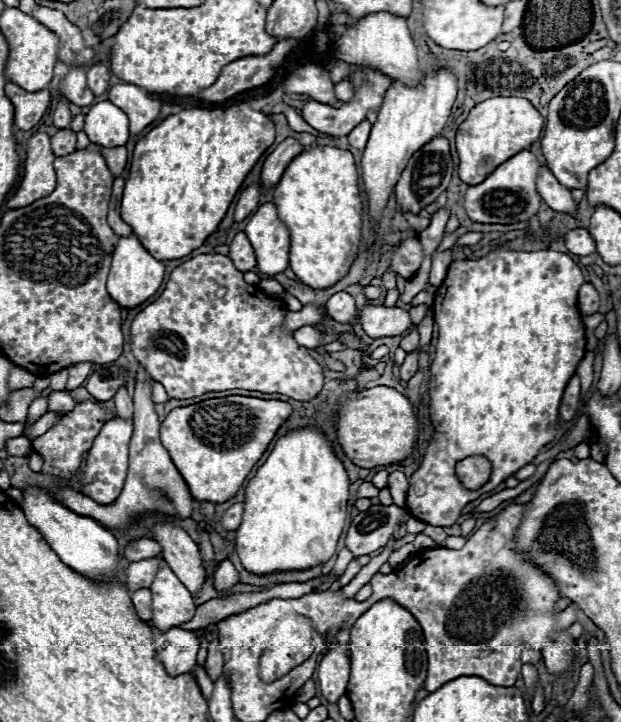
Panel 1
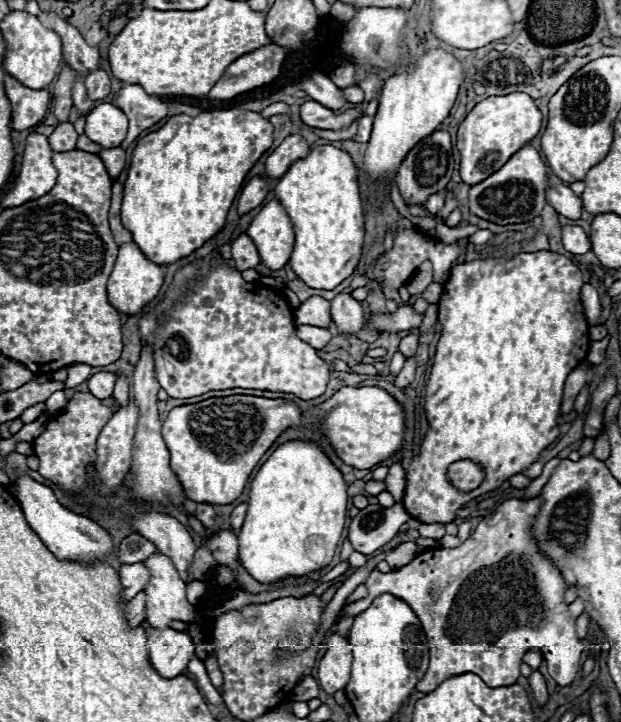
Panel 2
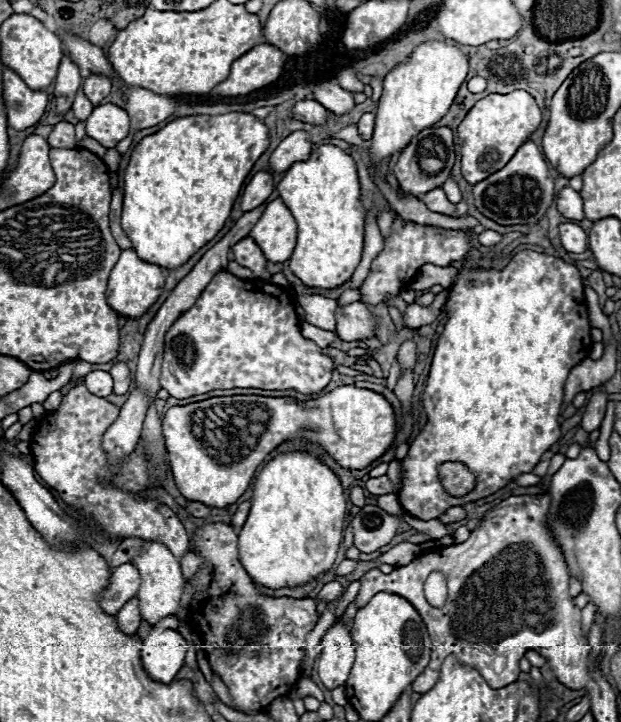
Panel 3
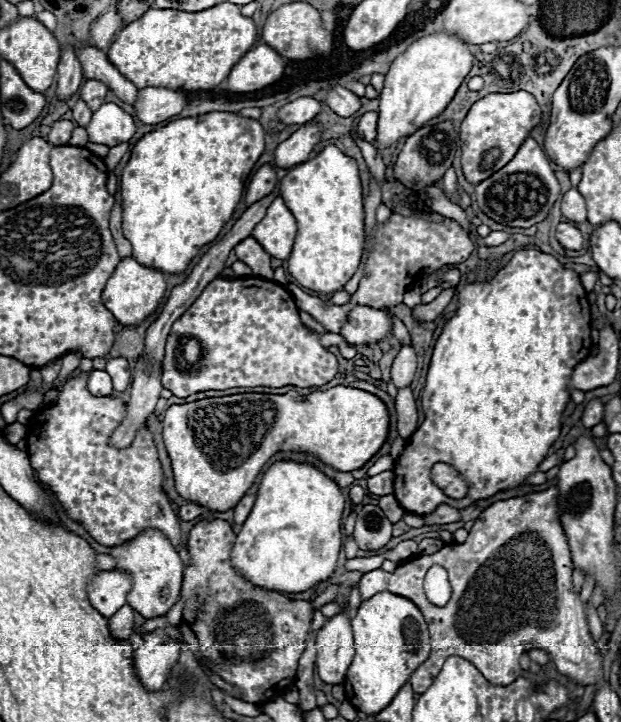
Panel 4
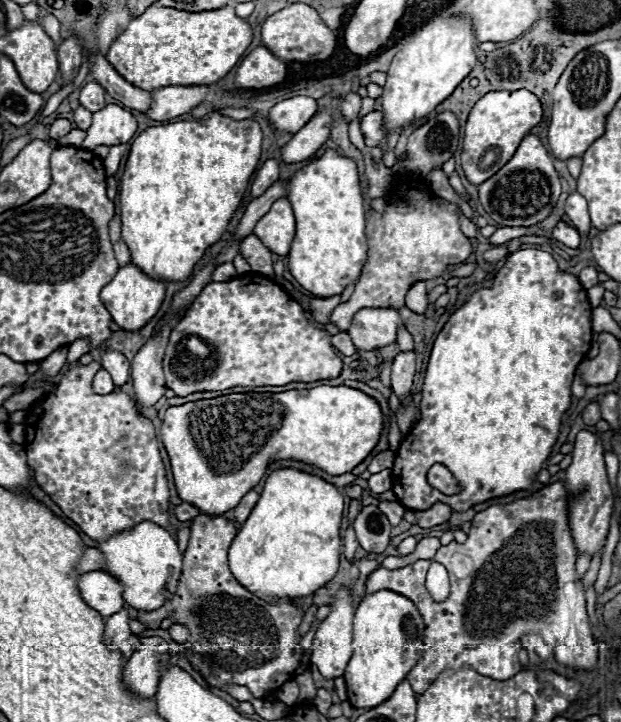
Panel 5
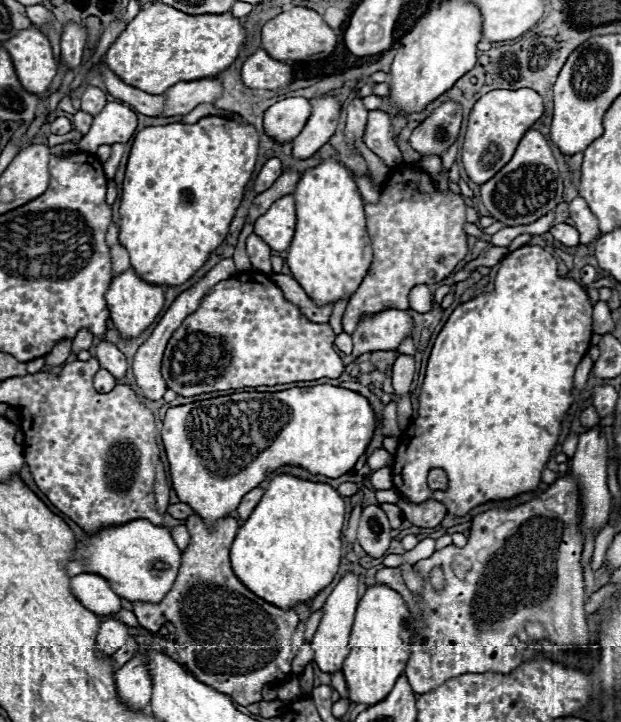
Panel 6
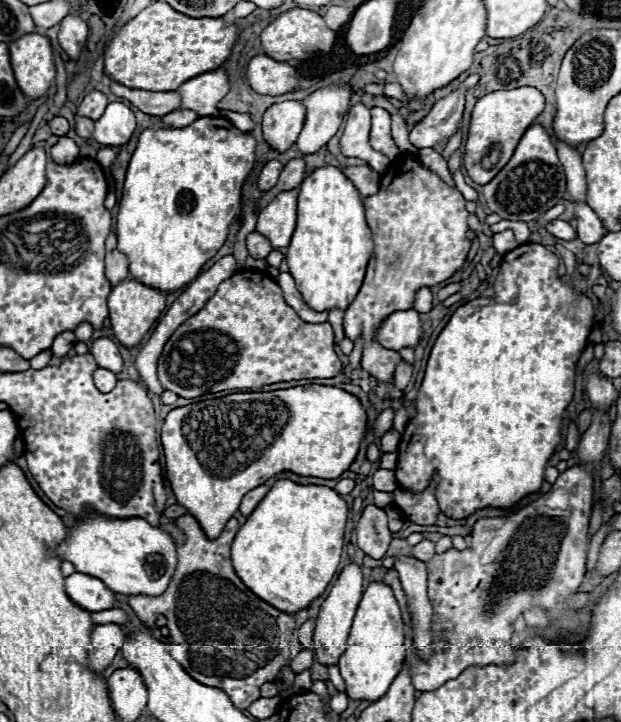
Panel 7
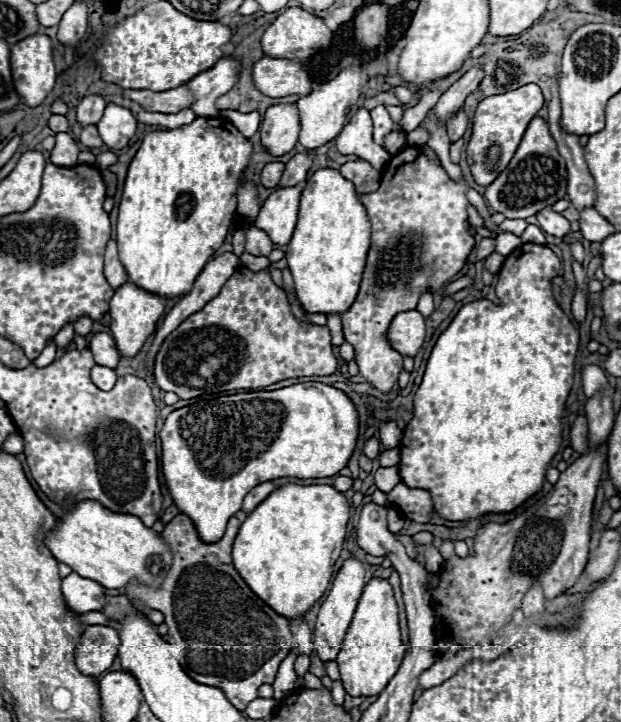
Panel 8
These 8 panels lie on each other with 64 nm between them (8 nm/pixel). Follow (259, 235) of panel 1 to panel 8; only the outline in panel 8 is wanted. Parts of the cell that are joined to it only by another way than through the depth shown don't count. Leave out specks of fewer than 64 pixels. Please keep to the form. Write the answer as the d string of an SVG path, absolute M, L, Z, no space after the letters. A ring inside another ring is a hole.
M304 182L280 188L272 192L266 202L260 208L260 214L256 218L256 226L264 230L274 244L288 244L292 238L292 232L296 228L296 214L298 214L298 202L300 194L304 190Z

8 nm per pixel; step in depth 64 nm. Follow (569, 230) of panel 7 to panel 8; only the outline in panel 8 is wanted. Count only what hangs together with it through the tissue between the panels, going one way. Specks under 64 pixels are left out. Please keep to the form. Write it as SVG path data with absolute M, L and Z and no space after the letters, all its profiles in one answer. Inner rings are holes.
M552 206L550 208L544 208L536 214L536 220L538 220L538 226L546 232L546 234L552 234L552 236L566 236L568 230L570 230L570 222L560 214L560 212L554 212Z

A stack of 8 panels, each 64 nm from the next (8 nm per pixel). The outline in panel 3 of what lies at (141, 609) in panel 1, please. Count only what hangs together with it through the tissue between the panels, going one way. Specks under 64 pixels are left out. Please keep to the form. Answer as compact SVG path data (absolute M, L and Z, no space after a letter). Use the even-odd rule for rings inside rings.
M132 598L128 600L116 614L116 622L118 622L118 628L124 632L124 634L134 634L138 624L140 624L140 610L138 610L138 600Z

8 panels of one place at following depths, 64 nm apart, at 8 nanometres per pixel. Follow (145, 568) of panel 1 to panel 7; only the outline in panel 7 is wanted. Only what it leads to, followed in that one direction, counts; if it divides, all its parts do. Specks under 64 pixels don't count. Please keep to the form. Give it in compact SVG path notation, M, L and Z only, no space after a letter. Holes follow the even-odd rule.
M74 572L64 580L64 590L68 598L88 612L110 610L114 604L114 594L104 586L102 580Z

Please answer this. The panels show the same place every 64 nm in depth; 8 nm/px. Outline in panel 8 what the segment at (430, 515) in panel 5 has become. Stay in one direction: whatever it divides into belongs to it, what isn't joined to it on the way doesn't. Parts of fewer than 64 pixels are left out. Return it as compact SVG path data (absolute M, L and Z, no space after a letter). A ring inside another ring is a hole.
M398 482L388 492L388 502L392 502L396 508L400 508L402 514L406 514L406 518L420 522L420 524L428 522L430 514L434 512L430 494L420 488L410 488L404 482ZM424 512L426 512L426 516L424 516Z

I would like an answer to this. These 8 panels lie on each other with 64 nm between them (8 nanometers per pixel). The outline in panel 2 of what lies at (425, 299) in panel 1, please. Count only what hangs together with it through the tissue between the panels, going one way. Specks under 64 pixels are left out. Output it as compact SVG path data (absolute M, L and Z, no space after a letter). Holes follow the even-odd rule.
M432 283L426 290L420 294L420 298L428 300L429 304L436 304L443 292L441 283Z

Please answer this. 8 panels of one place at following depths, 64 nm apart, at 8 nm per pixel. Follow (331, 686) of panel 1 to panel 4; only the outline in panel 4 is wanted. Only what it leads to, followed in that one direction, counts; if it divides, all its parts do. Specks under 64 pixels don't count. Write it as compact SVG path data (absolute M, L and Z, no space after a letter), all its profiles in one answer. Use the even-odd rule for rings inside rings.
M346 608L328 618L320 628L314 652L320 678L328 684L340 684L354 656L354 638Z

